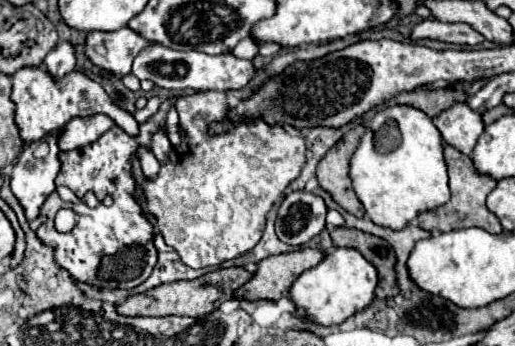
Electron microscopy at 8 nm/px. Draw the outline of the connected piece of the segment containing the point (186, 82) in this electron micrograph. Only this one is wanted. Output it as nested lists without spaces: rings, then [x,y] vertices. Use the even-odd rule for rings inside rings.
[[[153,44],[145,46],[137,58],[133,58],[131,74],[137,76],[139,80],[151,80],[155,86],[167,88],[167,90],[231,90],[231,88],[243,88],[255,74],[255,68],[251,60],[239,60],[231,54],[219,54],[219,56],[209,56],[201,52],[181,52],[181,50],[169,50],[165,46]]]

